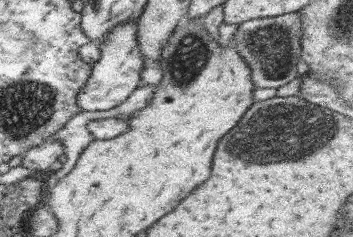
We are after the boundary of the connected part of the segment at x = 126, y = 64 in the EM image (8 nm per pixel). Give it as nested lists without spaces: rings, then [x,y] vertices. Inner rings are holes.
[[[137,19],[113,27],[100,41],[99,60],[91,65],[89,77],[76,95],[76,104],[81,110],[104,114],[106,110],[125,101],[127,96],[141,84],[139,74],[144,65],[139,53],[135,30],[137,30]]]

